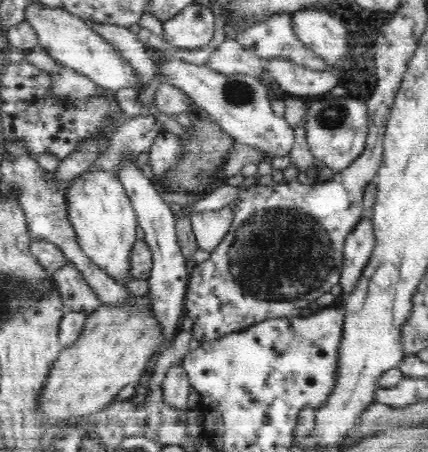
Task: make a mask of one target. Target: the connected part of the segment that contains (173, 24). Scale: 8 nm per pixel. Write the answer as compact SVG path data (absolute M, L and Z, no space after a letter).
M197 1L164 22L164 39L174 48L198 50L213 39L215 18L210 8Z

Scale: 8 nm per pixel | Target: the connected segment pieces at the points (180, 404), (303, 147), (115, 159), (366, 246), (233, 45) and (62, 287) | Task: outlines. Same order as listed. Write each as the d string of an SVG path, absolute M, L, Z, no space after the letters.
M182 361L168 368L162 381L163 399L176 409L188 409L187 400L190 396L190 379L182 368Z
M304 117L293 128L295 130L295 142L290 154L291 163L298 169L297 180L302 184L316 184L326 182L336 174L322 161L317 160L309 151L305 138Z
M155 115L134 117L117 128L111 136L109 150L98 157L94 166L118 175L122 164L148 152L157 134L164 131L166 128Z
M363 217L358 226L347 236L343 246L343 264L340 286L342 295L350 296L354 292L357 278L360 278L363 266L368 262L375 245L373 220Z
M225 39L212 53L206 65L219 74L246 74L260 79L266 72L264 62L236 40Z
M71 261L64 268L58 268L51 273L66 313L80 311L89 315L102 305L99 297L84 280L82 272Z

